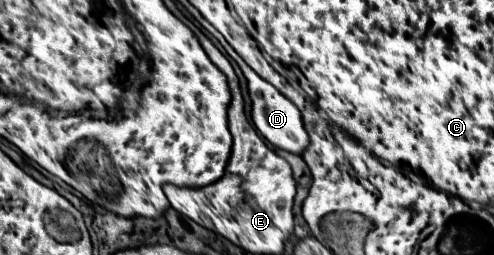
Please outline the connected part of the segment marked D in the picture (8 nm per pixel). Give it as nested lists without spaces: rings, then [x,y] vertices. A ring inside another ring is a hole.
[[[248,66],[248,72],[242,72],[242,74],[248,80],[248,92],[252,98],[252,122],[258,134],[262,134],[264,140],[270,142],[274,148],[282,148],[292,154],[302,154],[308,144],[308,134],[302,124],[302,116],[298,108],[286,96],[282,96],[272,84],[262,80],[250,66]]]

